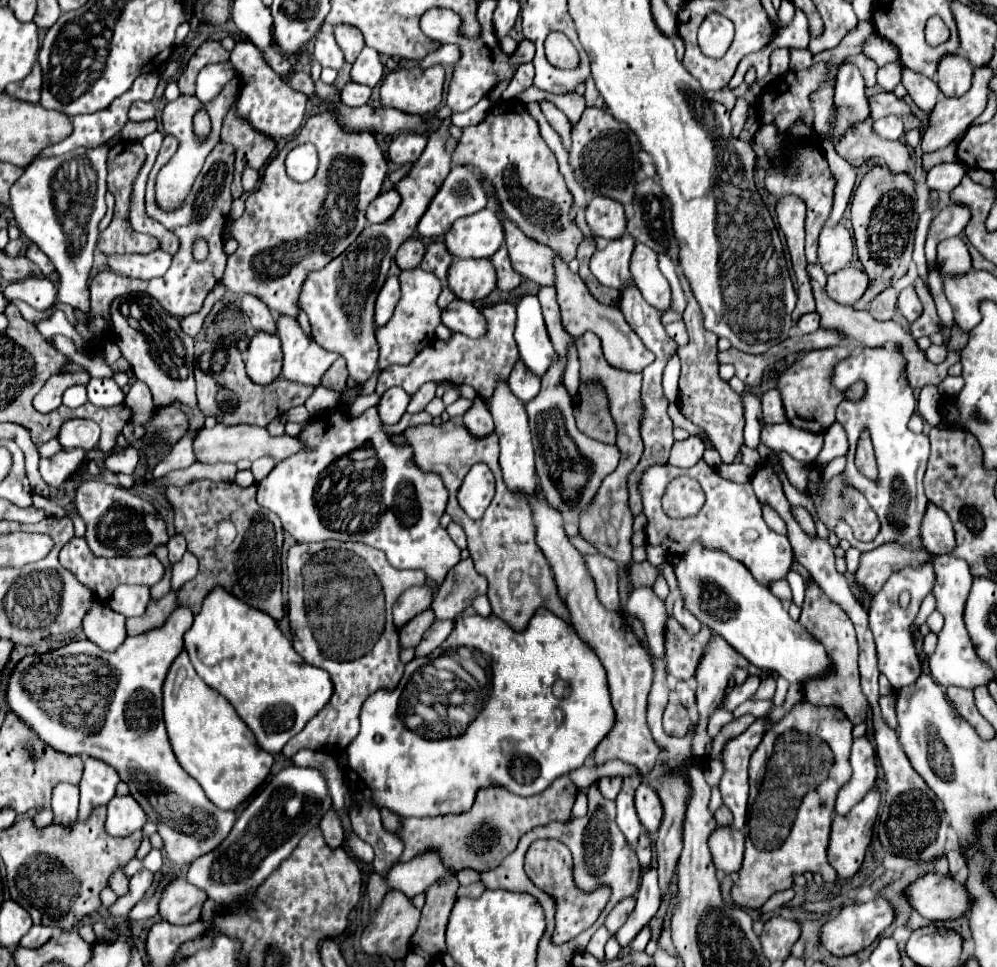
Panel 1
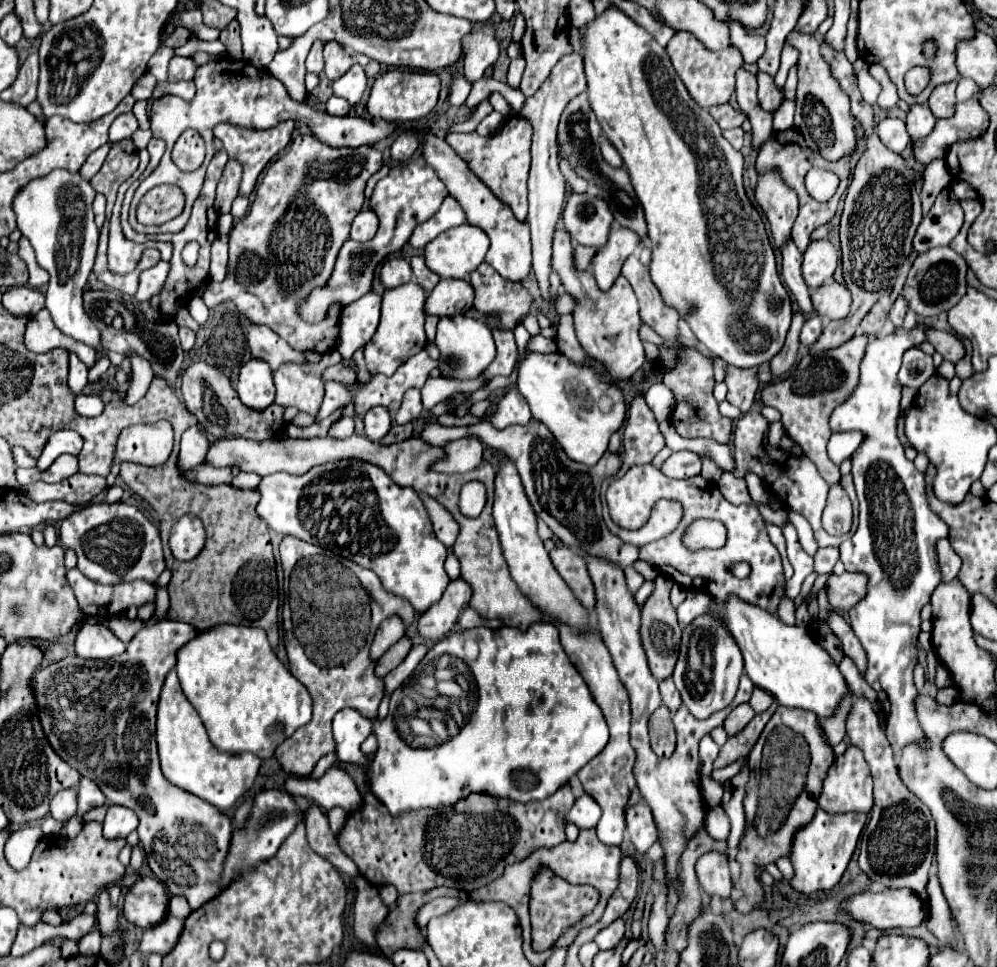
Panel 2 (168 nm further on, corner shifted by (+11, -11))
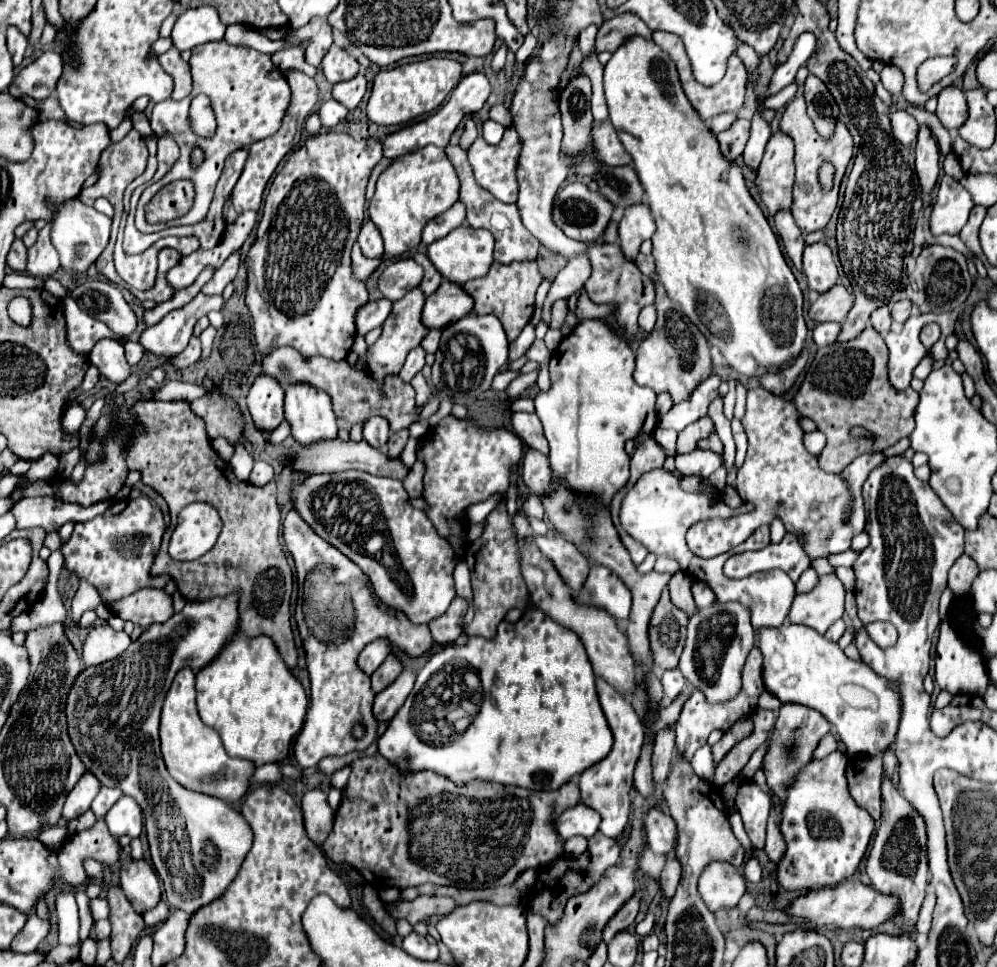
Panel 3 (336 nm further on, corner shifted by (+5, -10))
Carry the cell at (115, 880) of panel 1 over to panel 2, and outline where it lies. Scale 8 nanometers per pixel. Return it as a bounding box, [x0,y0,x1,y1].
[98,889,118,933]

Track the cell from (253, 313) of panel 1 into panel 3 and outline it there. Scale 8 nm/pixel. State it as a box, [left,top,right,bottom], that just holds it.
[262,346,420,432]

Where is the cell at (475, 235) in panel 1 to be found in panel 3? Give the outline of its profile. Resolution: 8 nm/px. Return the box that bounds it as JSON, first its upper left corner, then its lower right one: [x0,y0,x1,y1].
[428,226,494,284]

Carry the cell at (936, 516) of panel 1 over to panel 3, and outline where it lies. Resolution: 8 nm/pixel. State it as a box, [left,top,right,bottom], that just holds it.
[948,556,980,598]

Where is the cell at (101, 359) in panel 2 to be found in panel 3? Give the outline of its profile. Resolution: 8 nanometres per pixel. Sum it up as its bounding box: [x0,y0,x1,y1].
[124,342,146,366]

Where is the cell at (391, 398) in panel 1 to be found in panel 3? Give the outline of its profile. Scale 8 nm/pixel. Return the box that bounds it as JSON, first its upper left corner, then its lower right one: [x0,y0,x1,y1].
[362,416,388,450]

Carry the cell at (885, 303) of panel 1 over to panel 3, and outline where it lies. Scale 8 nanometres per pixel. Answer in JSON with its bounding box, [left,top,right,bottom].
[870,304,894,338]

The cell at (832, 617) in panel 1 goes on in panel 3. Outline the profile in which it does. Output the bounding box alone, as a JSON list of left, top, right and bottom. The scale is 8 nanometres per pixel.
[814,734,838,758]

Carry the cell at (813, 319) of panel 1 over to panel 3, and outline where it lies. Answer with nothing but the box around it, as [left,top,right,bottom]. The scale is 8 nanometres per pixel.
[814,322,840,346]

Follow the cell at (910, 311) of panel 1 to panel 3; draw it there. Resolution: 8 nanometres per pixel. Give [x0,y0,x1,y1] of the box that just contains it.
[892,300,912,324]

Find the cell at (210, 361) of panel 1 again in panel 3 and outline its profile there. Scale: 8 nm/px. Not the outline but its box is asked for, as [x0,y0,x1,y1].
[190,392,242,446]

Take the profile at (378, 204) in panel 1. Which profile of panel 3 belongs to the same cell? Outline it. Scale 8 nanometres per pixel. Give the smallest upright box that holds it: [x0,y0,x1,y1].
[358,220,384,258]

